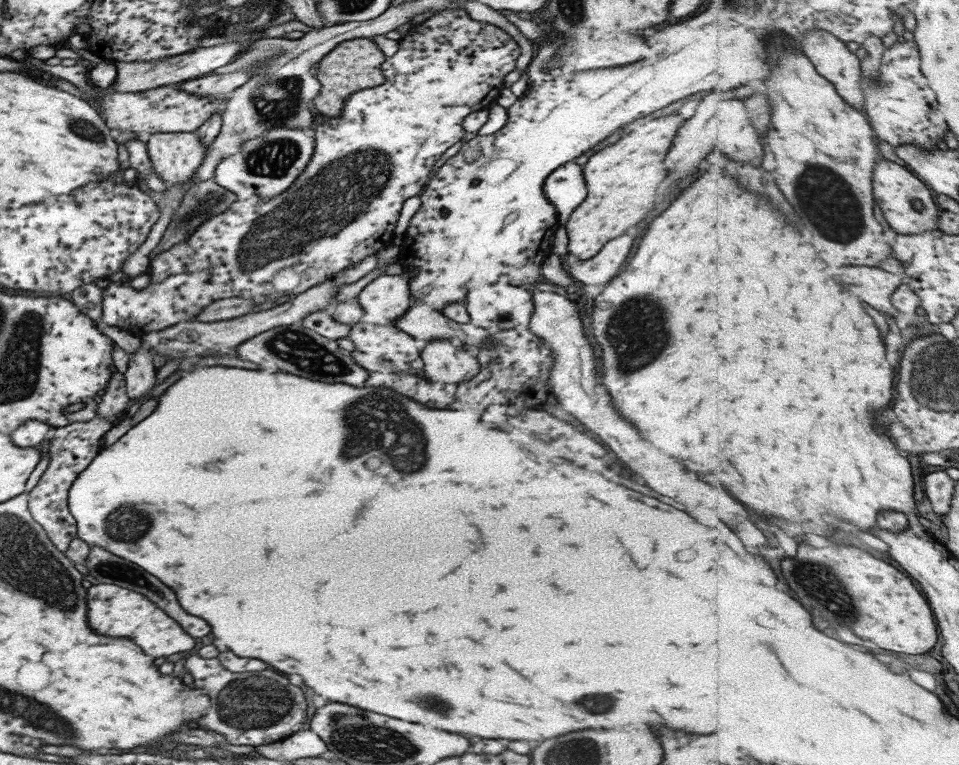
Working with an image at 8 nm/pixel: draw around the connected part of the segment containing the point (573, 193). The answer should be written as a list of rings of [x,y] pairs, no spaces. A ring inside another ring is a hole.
[[[572,160],[554,170],[545,180],[543,191],[554,205],[559,222],[567,224],[571,212],[587,198],[587,186],[583,170]]]

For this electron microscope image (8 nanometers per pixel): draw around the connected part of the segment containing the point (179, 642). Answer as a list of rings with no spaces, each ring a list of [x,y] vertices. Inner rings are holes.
[[[98,584],[88,590],[88,620],[90,628],[94,628],[98,634],[130,638],[152,658],[186,652],[196,644],[194,638],[186,634],[176,620],[156,608],[146,596],[136,594],[133,590],[118,588],[114,584]]]

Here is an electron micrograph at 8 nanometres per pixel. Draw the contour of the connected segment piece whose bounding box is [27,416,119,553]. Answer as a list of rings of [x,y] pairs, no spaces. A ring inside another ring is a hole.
[[[96,416],[89,421],[57,427],[47,451],[50,457],[48,467],[44,470],[36,486],[27,494],[29,511],[33,519],[42,526],[54,546],[63,553],[77,537],[77,522],[70,512],[67,501],[70,487],[78,475],[94,460],[101,448],[102,438],[118,420],[116,417]]]

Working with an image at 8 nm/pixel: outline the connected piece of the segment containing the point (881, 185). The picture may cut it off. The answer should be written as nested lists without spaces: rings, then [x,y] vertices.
[[[884,157],[878,160],[875,192],[880,204],[884,206],[886,218],[900,234],[924,234],[931,230],[941,230],[941,208],[937,194],[910,168]]]

